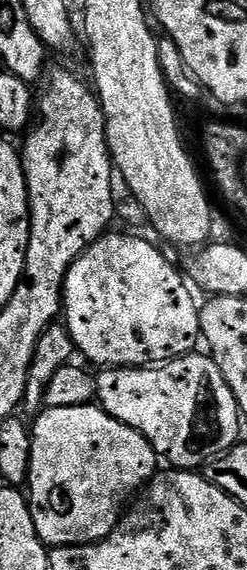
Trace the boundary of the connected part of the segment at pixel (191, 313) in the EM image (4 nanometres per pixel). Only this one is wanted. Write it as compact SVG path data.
M108 233L98 239L69 269L63 286L65 326L73 337L76 352L83 354L88 364L96 363L99 369L150 367L192 354L195 342L198 344L201 339L200 304L191 296L192 288L184 272L180 268L179 271L149 240L139 235Z

